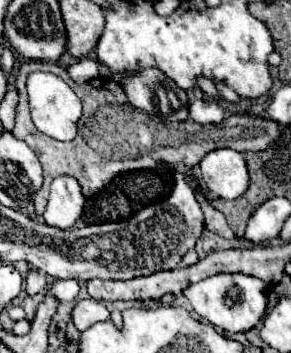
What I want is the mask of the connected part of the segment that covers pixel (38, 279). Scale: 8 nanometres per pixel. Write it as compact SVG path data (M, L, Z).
M30 271L28 277L26 277L26 293L28 293L28 295L36 295L36 293L40 293L44 287L46 287L44 273Z

